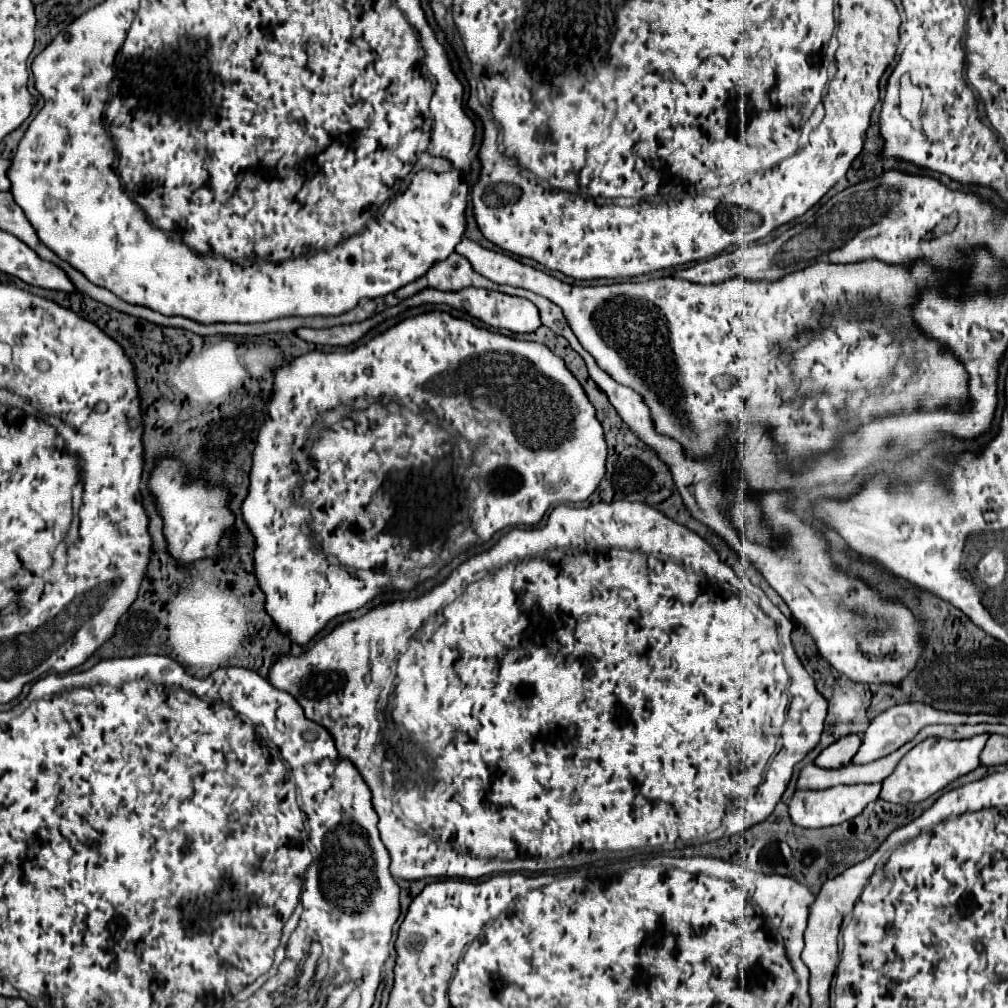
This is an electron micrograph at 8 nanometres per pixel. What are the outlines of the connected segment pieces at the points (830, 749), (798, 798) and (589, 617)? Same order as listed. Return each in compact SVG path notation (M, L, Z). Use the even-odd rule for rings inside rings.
M849 734L849 736L843 736L839 738L837 742L833 742L831 746L827 746L817 758L815 758L815 764L819 768L831 768L831 770L837 770L837 768L843 768L843 766L849 766L851 762L851 756L859 750L861 746L861 738L855 736L855 734Z
M855 784L855 786L837 786L823 792L795 792L789 802L791 822L801 828L827 828L855 818L863 808L879 798L881 784Z
M597 502L587 508L573 508L573 506L557 506L551 514L549 520L543 528L531 528L531 530L521 530L513 528L505 536L499 538L495 546L489 550L471 556L463 564L459 564L443 582L433 586L429 592L421 594L419 598L405 598L405 600L395 600L387 604L379 604L371 608L365 616L355 618L355 620L345 620L339 626L331 630L331 634L323 636L315 646L311 646L307 652L295 656L295 654L281 654L269 668L269 682L271 686L289 692L303 708L305 718L321 724L327 728L335 740L337 752L341 758L349 758L367 786L373 792L373 806L375 812L379 814L379 832L385 848L391 854L391 876L395 880L421 880L421 878L459 878L459 880L477 880L495 872L517 872L517 870L527 870L527 872L545 872L545 870L557 870L557 868L577 868L583 864L583 853L600 852L605 859L625 859L630 854L644 848L661 852L661 850L675 850L683 848L683 842L698 838L698 845L722 838L723 836L733 836L742 834L751 826L765 820L775 804L781 800L791 774L793 766L805 758L809 750L813 750L819 742L819 736L823 732L823 722L827 716L827 700L817 692L815 680L811 674L803 668L801 660L797 658L793 644L791 644L791 630L793 624L787 620L777 606L771 604L771 600L765 596L765 592L757 586L751 584L751 590L745 588L747 582L743 582L731 566L721 562L719 554L695 532L689 528L673 522L653 506L645 506L641 502ZM383 688L389 690L389 694L381 694ZM773 756L769 770L765 770L769 758Z

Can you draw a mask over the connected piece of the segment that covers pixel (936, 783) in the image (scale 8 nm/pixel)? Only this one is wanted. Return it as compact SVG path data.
M989 734L973 736L969 740L943 740L943 738L929 738L921 744L917 744L913 750L909 750L893 774L883 780L881 798L885 802L921 802L933 796L935 792L943 790L947 784L957 780L959 776L975 770L979 766L979 752L983 750Z

